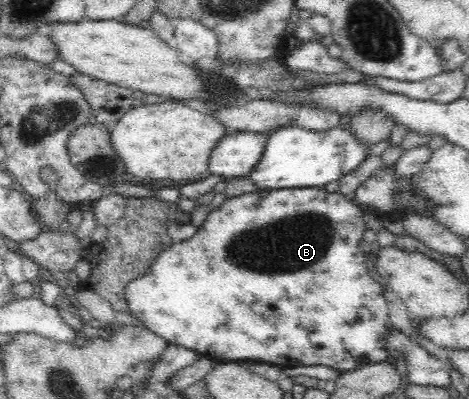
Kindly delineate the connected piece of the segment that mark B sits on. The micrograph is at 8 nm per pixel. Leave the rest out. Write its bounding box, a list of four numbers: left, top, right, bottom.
[124,188,391,372]

